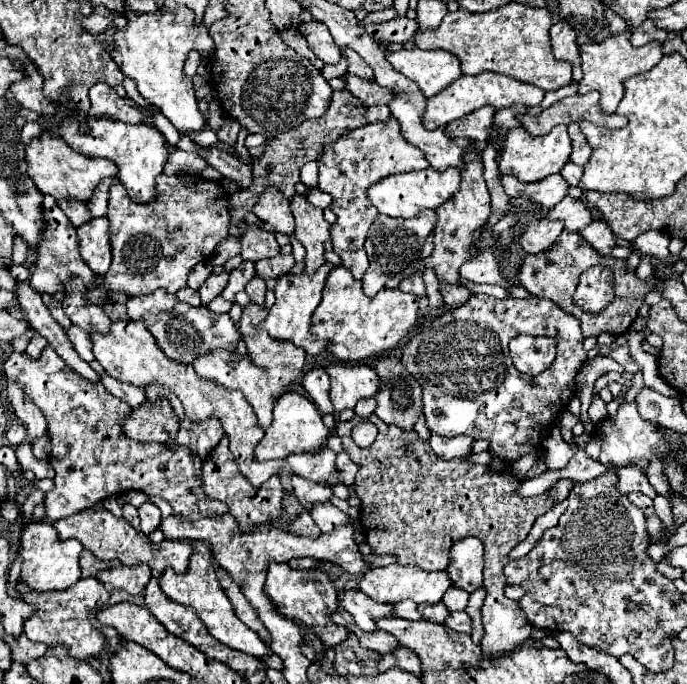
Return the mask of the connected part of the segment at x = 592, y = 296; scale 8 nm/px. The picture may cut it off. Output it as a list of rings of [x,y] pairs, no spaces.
[[[594,265],[586,269],[574,291],[574,303],[586,313],[600,313],[614,299],[614,277],[608,267]]]

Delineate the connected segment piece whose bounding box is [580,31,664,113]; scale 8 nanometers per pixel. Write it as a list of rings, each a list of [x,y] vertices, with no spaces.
[[[622,31],[620,35],[608,35],[602,43],[580,45],[580,59],[582,59],[582,71],[584,71],[582,83],[600,93],[600,105],[606,113],[614,113],[624,95],[624,79],[652,69],[664,55],[660,47],[662,45],[654,41],[644,47],[632,47],[628,31]]]

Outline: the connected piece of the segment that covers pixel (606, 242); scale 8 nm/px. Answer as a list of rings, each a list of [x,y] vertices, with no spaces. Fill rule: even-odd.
[[[594,219],[594,221],[588,223],[586,227],[582,227],[582,229],[580,229],[580,235],[582,235],[594,249],[598,249],[598,253],[602,253],[602,255],[610,255],[612,247],[616,245],[614,233],[610,231],[610,227],[606,225],[606,221],[602,221],[602,219]]]

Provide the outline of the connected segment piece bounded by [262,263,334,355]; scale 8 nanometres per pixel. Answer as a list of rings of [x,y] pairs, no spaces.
[[[324,263],[312,275],[308,275],[308,273],[300,273],[300,275],[286,273],[282,277],[278,277],[276,287],[274,287],[276,303],[272,305],[268,317],[262,321],[262,329],[266,329],[270,333],[270,337],[274,337],[274,339],[292,341],[294,345],[302,347],[308,355],[320,355],[326,349],[326,341],[322,341],[310,333],[310,319],[312,319],[312,311],[320,303],[324,281],[332,269],[334,269],[332,263]]]

